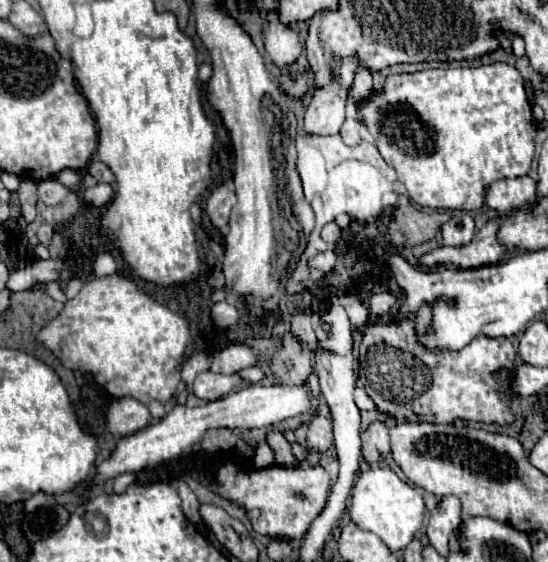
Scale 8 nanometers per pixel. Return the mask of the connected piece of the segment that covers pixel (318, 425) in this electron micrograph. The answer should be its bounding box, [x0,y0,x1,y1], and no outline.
[307,416,333,452]

